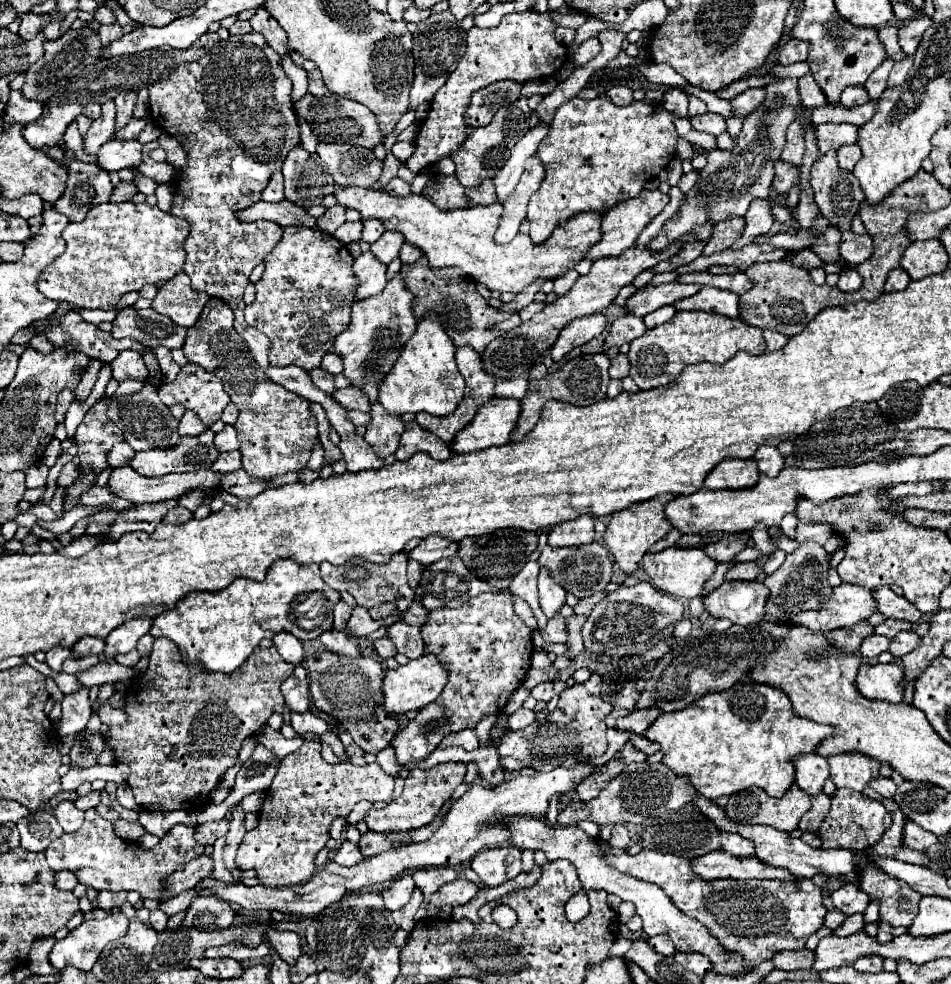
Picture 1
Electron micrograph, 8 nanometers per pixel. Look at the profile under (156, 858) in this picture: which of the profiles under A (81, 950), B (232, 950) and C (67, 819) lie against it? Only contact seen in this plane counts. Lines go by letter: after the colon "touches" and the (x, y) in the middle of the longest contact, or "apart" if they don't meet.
A: apart
B: apart
C: touches (79, 826)

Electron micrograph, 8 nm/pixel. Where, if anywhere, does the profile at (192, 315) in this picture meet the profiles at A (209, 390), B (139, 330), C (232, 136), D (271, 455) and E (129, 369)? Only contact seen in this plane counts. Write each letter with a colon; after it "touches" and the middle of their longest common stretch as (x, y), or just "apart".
A: apart
B: touches (168, 318)
C: touches (192, 287)
D: touches (199, 314)
E: apart

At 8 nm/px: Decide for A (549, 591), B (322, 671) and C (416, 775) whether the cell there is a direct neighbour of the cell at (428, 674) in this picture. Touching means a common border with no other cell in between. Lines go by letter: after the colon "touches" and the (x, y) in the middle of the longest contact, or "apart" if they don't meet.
A: apart
B: touches (382, 697)
C: apart

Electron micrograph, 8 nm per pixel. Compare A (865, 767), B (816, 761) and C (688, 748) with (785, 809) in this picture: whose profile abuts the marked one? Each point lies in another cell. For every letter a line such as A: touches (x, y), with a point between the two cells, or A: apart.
A: apart
B: touches (802, 789)
C: touches (764, 790)

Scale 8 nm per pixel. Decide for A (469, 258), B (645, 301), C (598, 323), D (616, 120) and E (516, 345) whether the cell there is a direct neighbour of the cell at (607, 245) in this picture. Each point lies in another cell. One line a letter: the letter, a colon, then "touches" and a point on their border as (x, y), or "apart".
A: touches (599, 238)
B: apart
C: apart
D: touches (624, 201)
E: touches (614, 255)

